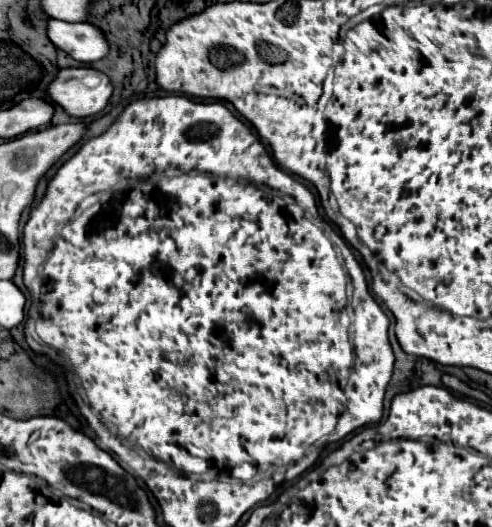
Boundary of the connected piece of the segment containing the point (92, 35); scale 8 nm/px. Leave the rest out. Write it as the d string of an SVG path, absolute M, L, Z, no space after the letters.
M48 20L46 22L48 28L48 40L62 52L66 52L68 56L72 56L78 62L96 62L100 58L104 58L104 52L108 52L108 42L102 36L102 32L98 28L94 28L88 22L60 22L60 20Z

